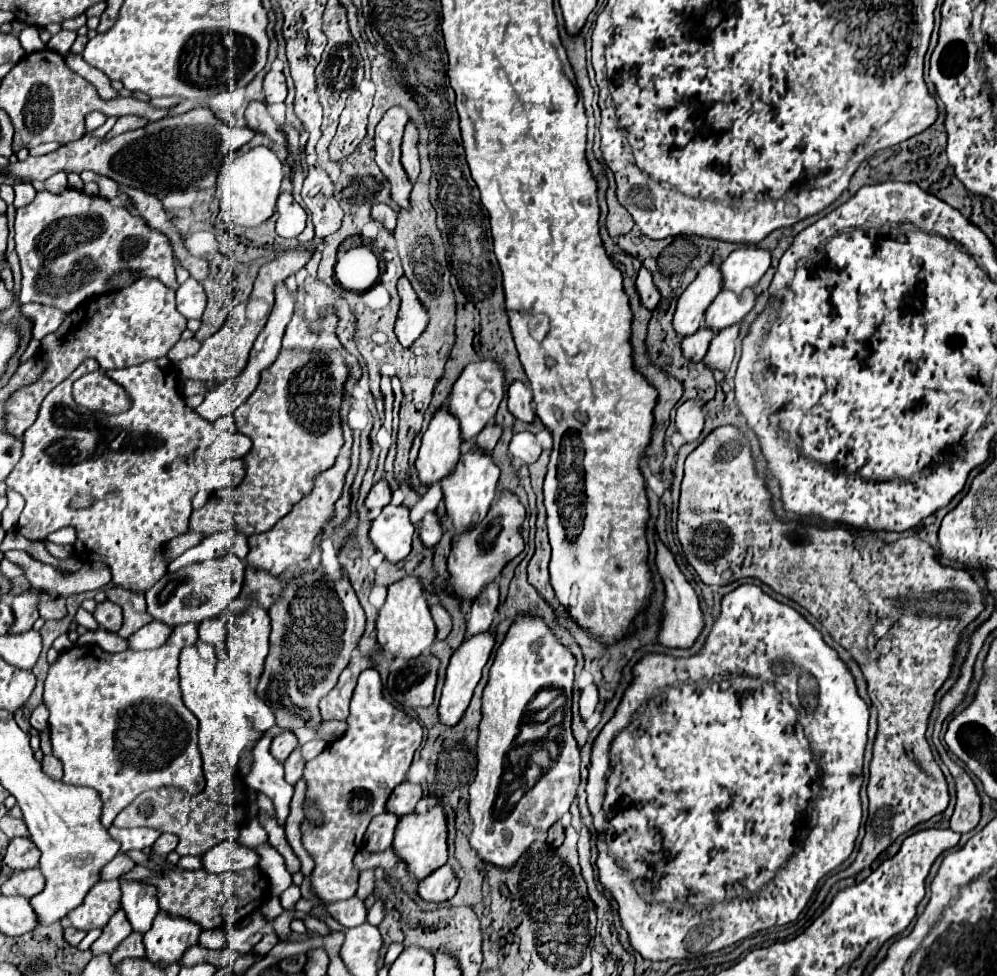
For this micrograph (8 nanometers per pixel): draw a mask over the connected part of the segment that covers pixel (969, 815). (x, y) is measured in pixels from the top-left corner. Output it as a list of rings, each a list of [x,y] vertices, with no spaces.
[[[934,736],[934,744],[940,752],[942,762],[948,766],[948,770],[956,782],[956,806],[954,806],[954,814],[950,818],[950,830],[954,830],[958,834],[970,832],[976,828],[976,824],[980,820],[980,796],[976,792],[976,786],[974,786],[972,778],[966,774],[966,770],[950,760],[950,756],[946,754],[946,748],[940,746],[940,740],[936,736]]]

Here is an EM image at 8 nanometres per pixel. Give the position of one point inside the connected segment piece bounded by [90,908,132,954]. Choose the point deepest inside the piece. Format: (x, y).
(117, 929)

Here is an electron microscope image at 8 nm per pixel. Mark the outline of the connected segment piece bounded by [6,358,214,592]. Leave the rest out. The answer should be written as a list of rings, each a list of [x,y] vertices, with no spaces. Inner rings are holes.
[[[168,358],[144,362],[140,366],[108,370],[108,378],[114,378],[132,396],[132,406],[124,416],[96,416],[86,408],[78,408],[72,398],[72,384],[88,374],[96,372],[100,366],[96,360],[82,362],[62,384],[58,384],[42,402],[36,422],[24,432],[22,458],[6,480],[6,486],[18,492],[26,506],[18,520],[18,532],[28,540],[44,540],[50,532],[62,526],[76,528],[76,552],[82,562],[100,560],[112,570],[116,584],[146,592],[154,586],[166,572],[166,560],[160,550],[164,542],[180,536],[188,528],[188,518],[192,512],[192,496],[198,490],[198,482],[204,478],[206,468],[202,464],[186,462],[184,456],[200,446],[214,440],[212,424],[200,418],[178,390],[178,376],[174,378],[174,368]],[[78,496],[90,496],[92,504],[88,508],[74,508],[72,502]]]

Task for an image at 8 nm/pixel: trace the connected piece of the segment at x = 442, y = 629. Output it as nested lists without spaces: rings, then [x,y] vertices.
[[[432,604],[430,606],[430,612],[432,612],[432,618],[434,618],[434,624],[436,624],[436,638],[438,640],[444,640],[448,636],[448,632],[452,630],[452,620],[448,616],[448,612],[440,606],[440,604]]]

